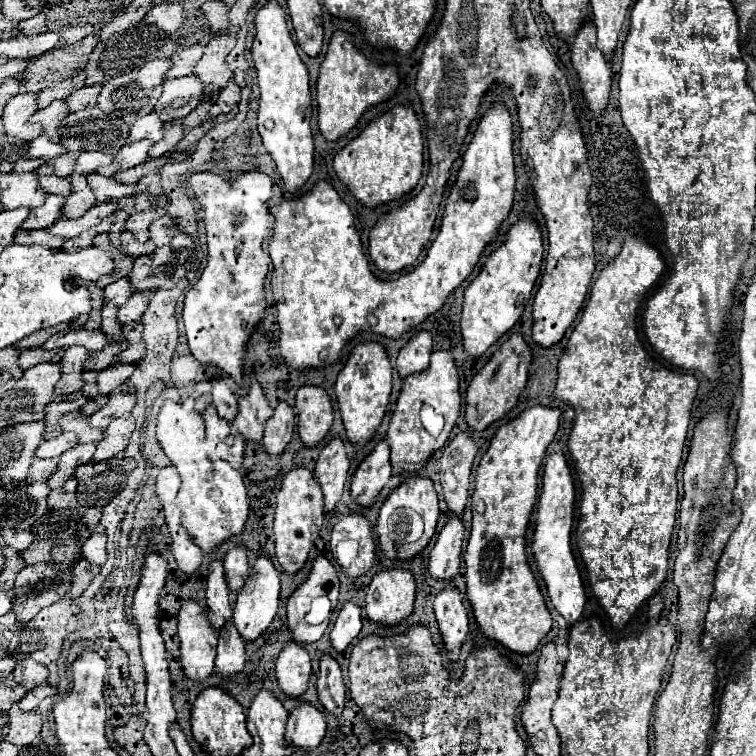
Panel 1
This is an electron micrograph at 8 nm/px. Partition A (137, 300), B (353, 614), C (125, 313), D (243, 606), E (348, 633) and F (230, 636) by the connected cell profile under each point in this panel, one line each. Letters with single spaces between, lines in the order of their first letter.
A C
B E
D
F

